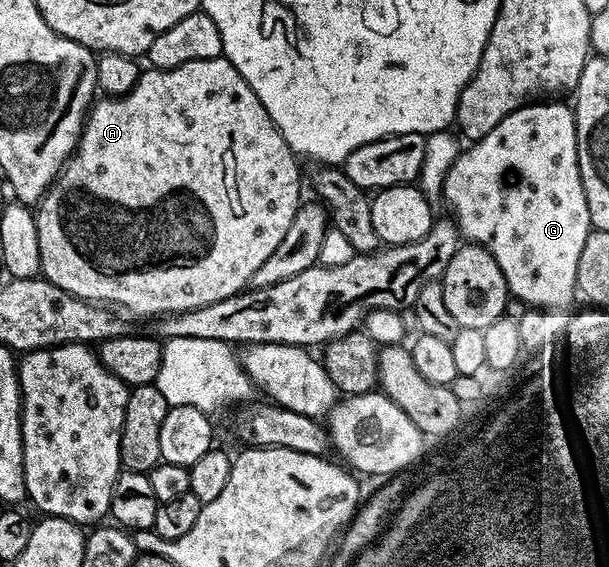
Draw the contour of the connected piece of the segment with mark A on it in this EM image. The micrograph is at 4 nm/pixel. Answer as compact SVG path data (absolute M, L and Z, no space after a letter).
M223 56L185 62L185 66L164 72L159 68L148 67L140 71L133 90L123 96L107 96L92 103L87 123L79 135L79 145L34 209L37 242L41 245L39 270L42 279L53 282L53 286L61 286L61 290L82 300L114 306L124 313L132 312L135 316L150 318L197 310L201 306L236 296L250 285L253 274L265 266L265 258L277 250L281 238L285 238L285 230L289 230L289 225L301 207L298 162L296 153L285 142L281 130L277 130L265 106L261 106L261 98L253 94L249 82L245 82L245 78L241 78L239 71Z

